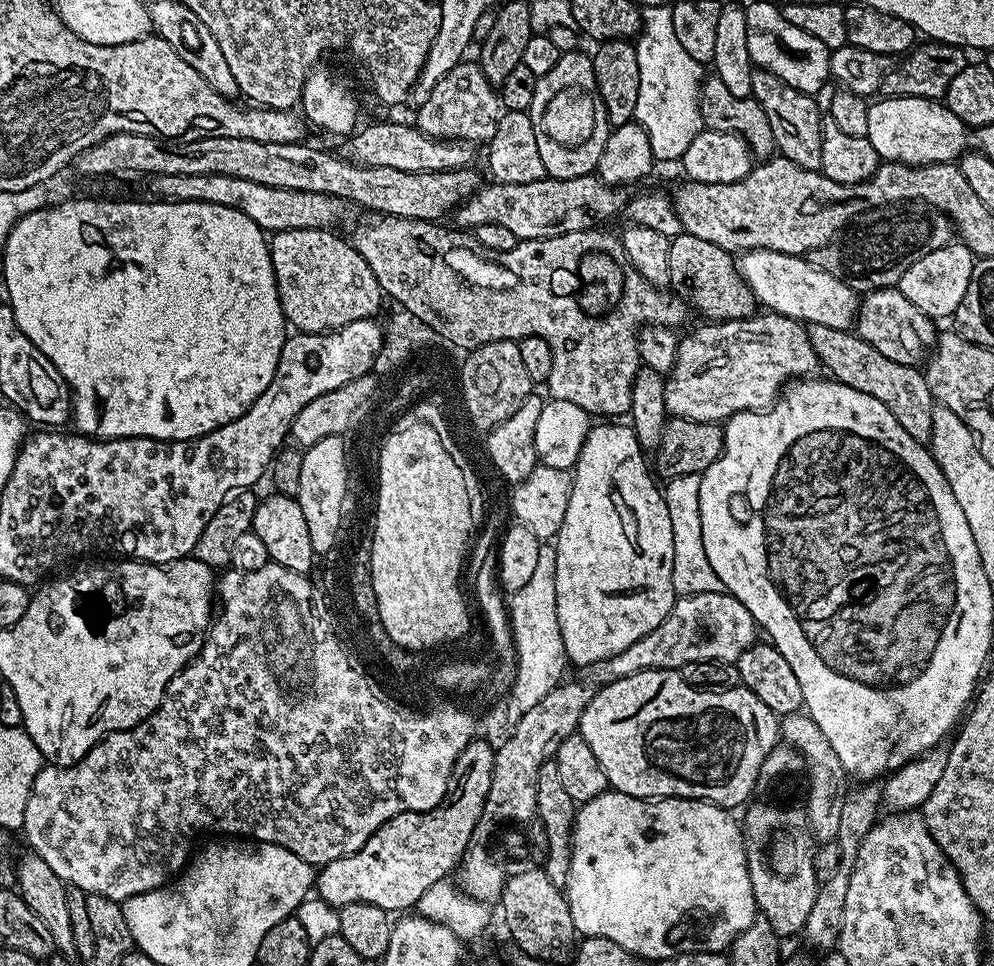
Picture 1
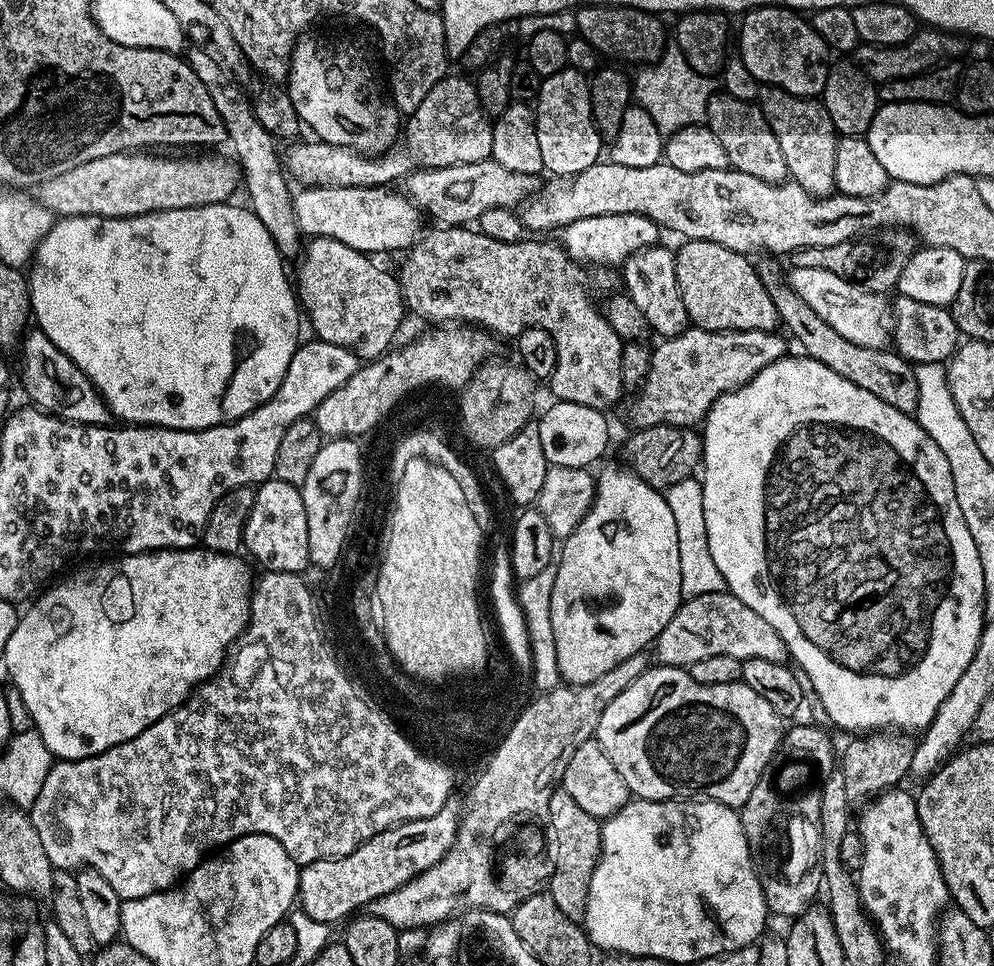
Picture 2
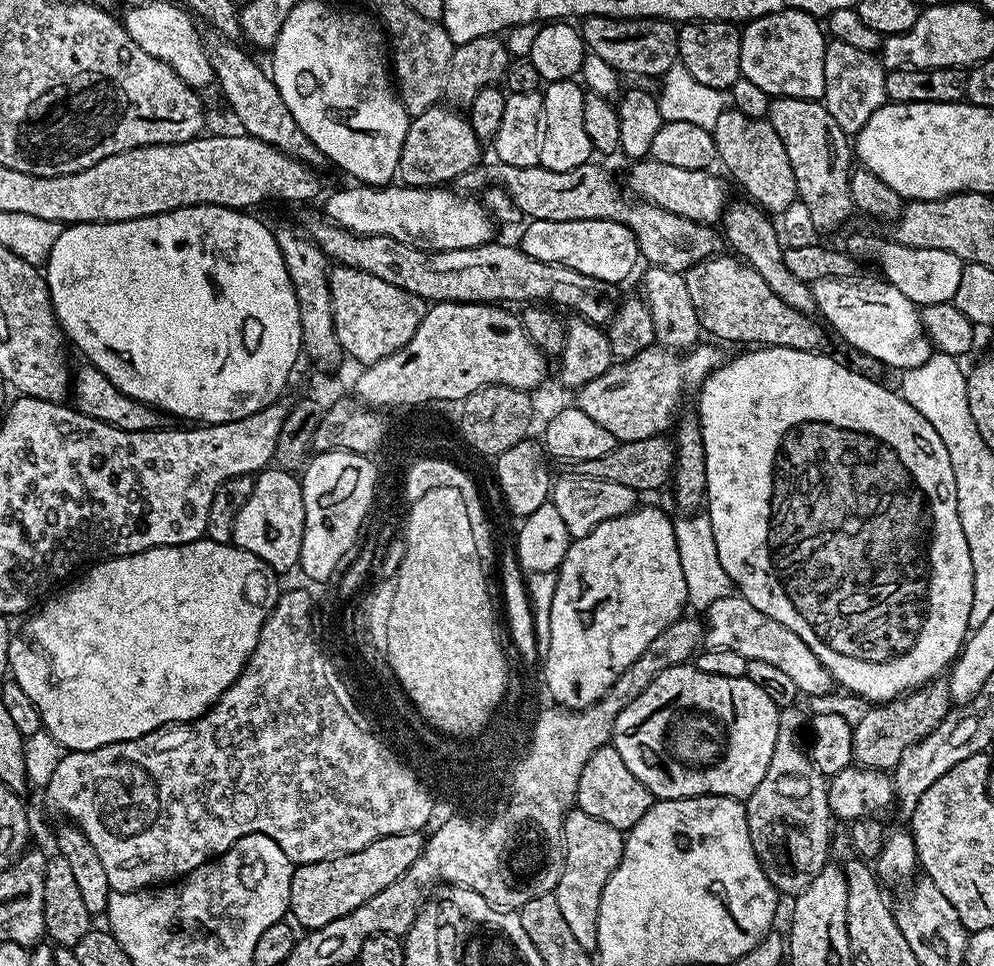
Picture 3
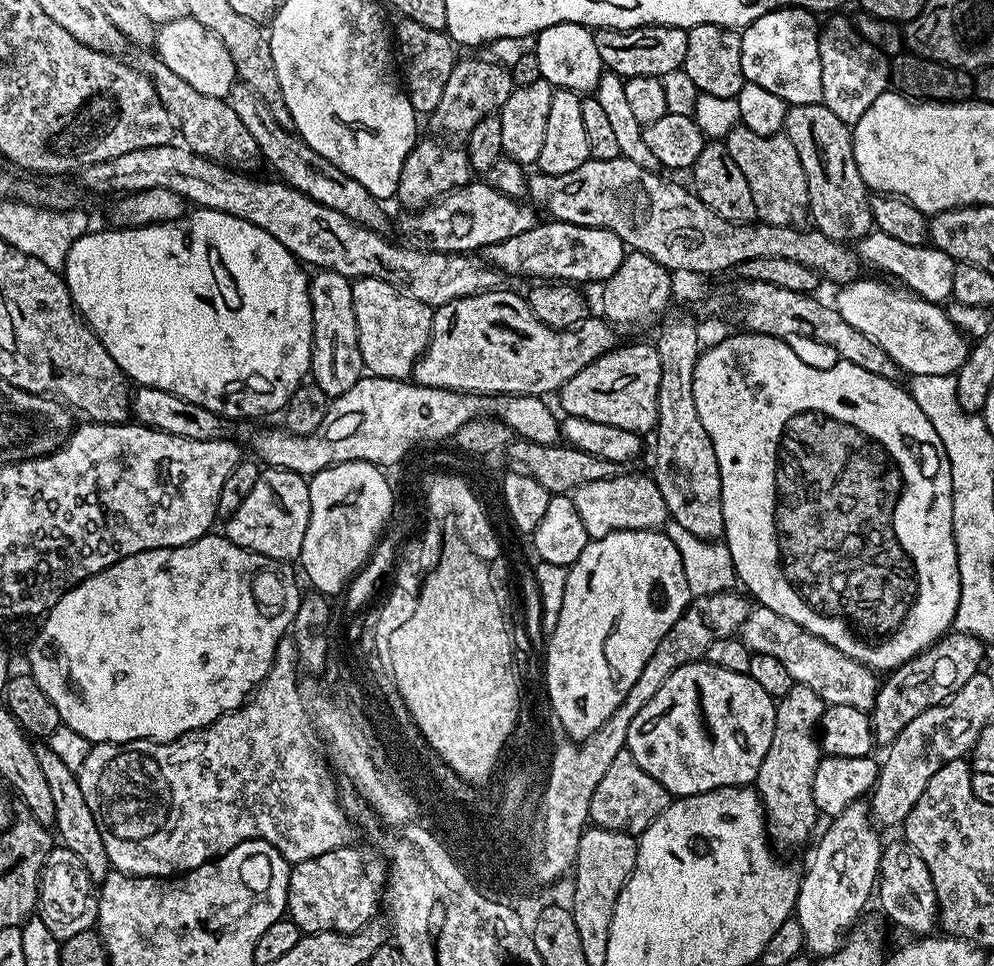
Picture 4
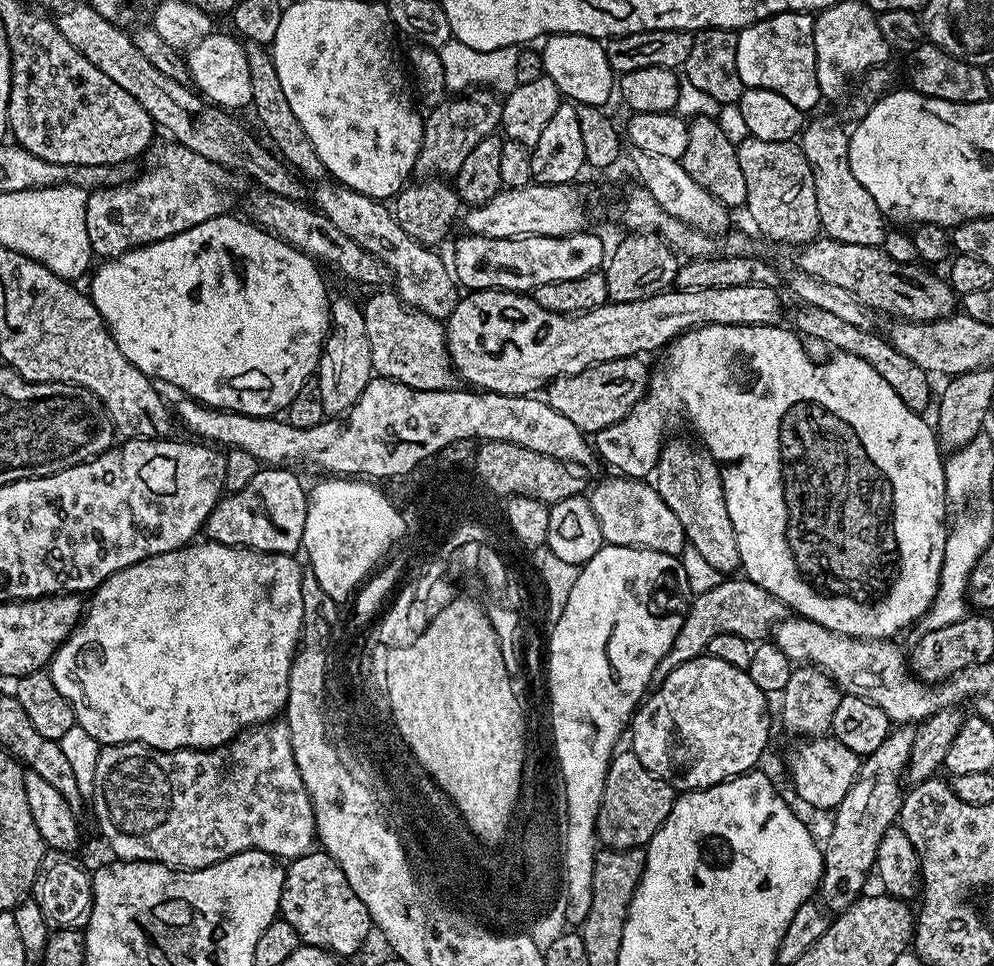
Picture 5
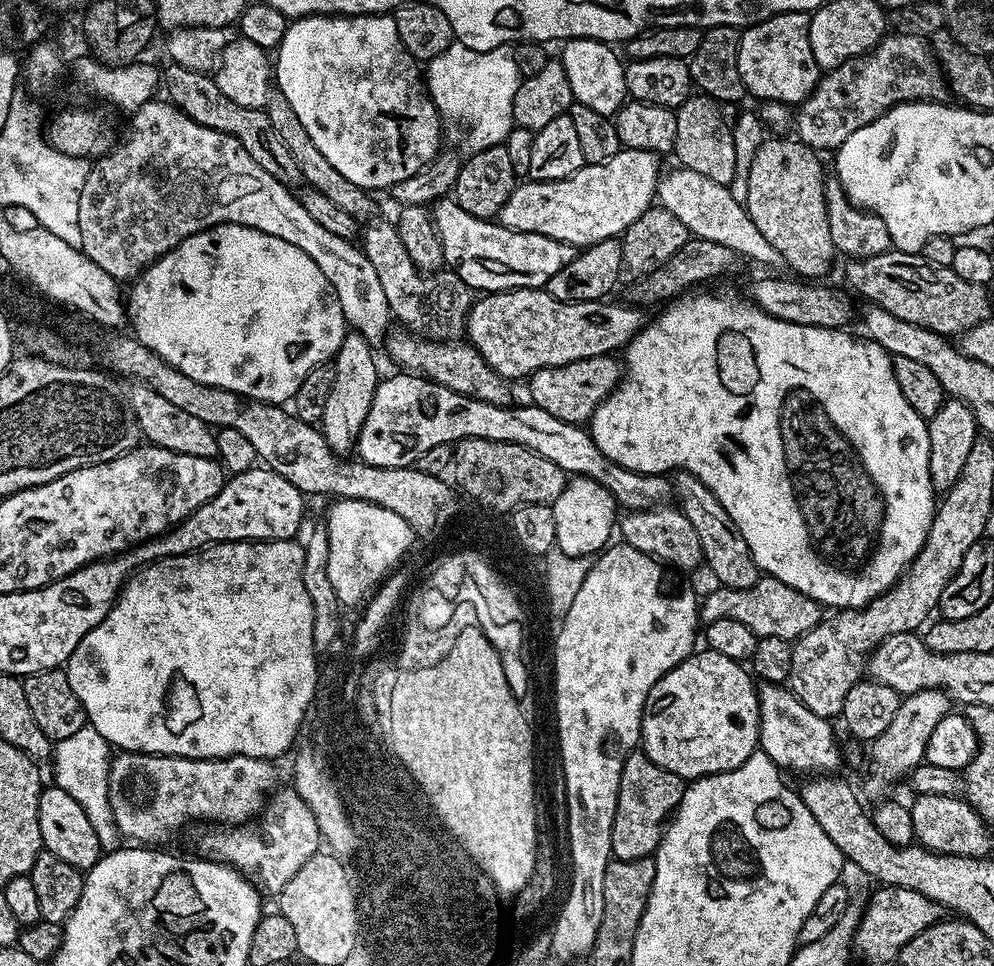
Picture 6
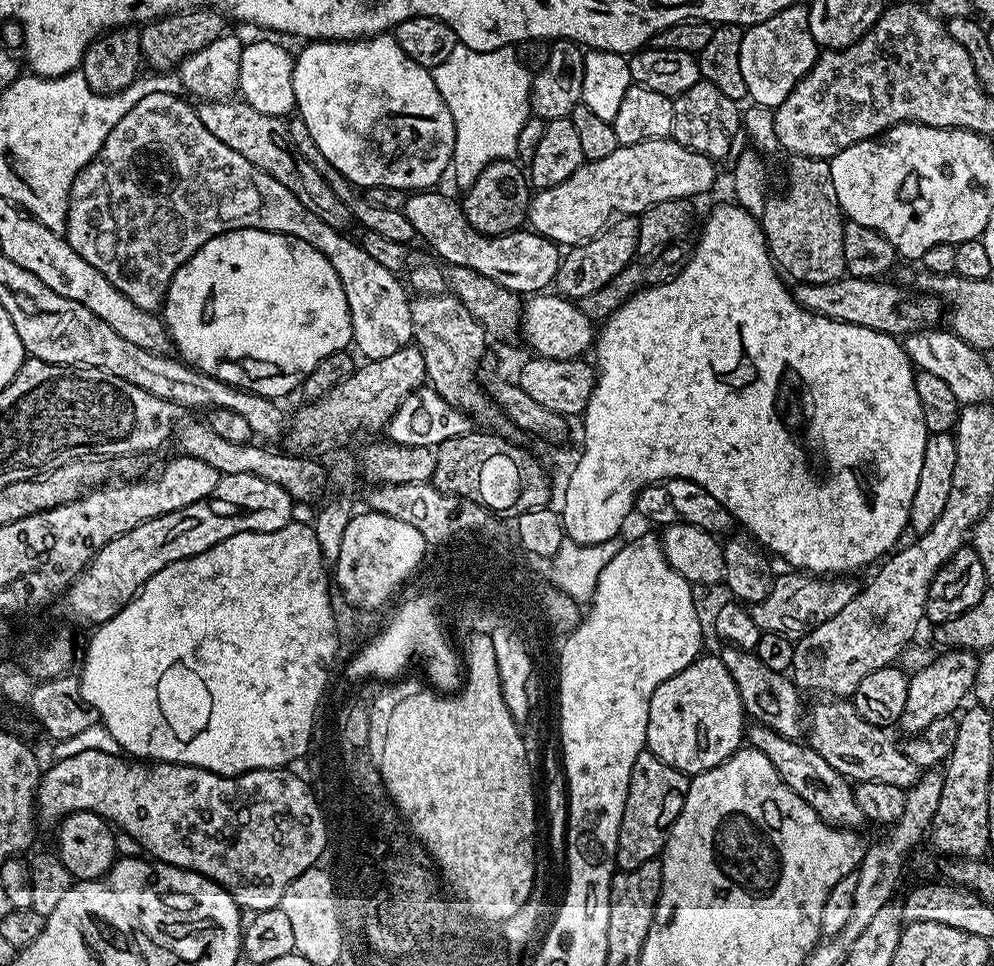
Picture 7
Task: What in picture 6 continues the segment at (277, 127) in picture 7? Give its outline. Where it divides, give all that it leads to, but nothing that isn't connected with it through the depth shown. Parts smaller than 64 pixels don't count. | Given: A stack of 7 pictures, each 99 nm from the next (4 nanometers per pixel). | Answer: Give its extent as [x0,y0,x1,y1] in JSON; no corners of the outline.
[162,63,301,188]

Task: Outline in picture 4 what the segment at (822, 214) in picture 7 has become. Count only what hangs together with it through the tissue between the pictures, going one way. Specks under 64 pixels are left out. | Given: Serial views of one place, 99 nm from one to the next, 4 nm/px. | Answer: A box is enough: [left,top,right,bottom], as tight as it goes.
[726,126,808,225]

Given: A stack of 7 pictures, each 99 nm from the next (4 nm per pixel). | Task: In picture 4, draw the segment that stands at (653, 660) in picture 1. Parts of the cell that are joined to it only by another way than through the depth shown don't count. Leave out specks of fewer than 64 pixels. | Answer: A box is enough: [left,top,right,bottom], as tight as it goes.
[738,606,877,713]

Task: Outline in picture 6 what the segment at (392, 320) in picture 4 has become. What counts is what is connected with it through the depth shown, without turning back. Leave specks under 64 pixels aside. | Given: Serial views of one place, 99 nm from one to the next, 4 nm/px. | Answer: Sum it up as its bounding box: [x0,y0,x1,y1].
[386,330,512,405]

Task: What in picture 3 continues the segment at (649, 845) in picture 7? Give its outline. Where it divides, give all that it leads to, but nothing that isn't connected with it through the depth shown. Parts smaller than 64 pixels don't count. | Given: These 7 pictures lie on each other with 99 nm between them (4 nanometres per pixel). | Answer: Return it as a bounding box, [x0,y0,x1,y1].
[575,743,654,830]

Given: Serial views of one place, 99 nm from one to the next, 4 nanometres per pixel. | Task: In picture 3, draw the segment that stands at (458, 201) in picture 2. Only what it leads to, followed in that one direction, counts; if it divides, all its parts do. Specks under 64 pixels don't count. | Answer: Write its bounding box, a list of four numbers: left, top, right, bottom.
[454,162,722,273]

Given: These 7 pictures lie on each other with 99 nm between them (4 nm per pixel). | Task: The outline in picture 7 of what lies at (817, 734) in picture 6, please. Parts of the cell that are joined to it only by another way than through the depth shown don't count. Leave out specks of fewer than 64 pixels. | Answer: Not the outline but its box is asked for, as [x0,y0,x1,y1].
[719,646,806,740]

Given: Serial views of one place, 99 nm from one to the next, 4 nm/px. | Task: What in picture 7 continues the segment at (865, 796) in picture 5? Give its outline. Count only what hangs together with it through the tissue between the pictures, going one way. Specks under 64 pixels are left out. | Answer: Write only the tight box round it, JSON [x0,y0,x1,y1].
[898,650,978,734]

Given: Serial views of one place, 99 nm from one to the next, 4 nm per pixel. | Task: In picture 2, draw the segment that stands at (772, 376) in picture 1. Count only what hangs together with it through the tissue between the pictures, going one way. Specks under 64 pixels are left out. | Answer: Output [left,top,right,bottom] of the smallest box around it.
[633,326,785,428]

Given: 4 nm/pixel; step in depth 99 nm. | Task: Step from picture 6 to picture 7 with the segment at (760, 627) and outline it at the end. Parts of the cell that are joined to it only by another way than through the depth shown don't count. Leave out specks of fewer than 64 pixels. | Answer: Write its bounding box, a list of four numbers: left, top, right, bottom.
[749,570,859,638]

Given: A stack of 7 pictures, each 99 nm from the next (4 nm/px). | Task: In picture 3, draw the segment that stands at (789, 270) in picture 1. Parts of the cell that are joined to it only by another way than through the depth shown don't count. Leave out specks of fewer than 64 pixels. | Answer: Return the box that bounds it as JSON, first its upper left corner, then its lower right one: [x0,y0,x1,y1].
[812,278,934,370]

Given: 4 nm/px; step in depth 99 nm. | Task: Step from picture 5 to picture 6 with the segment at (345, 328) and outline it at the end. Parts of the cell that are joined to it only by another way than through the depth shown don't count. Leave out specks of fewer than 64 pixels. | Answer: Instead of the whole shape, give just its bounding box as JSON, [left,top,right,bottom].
[322,331,378,458]

